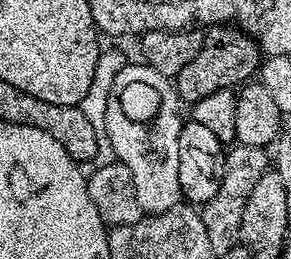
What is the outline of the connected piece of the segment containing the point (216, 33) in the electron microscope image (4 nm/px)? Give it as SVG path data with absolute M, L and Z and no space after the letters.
M216 26L206 29L202 50L197 54L197 58L193 58L193 62L189 62L189 66L185 66L185 70L181 70L179 75L174 77L173 83L180 101L196 102L219 91L248 83L260 67L261 49L253 37L234 26Z

